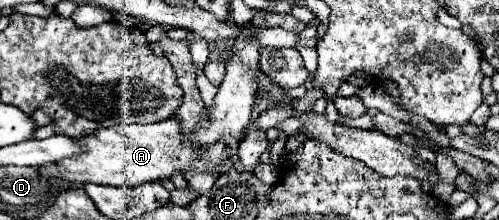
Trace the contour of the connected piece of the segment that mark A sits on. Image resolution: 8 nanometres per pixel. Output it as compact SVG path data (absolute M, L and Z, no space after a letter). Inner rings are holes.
M238 37L232 45L232 59L226 63L226 77L222 81L222 85L218 87L218 93L214 97L214 105L210 109L210 113L206 113L206 117L202 117L198 121L198 129L194 129L194 133L186 135L182 133L182 123L174 117L162 121L162 123L152 123L152 125L114 125L108 129L100 129L94 135L82 137L78 141L82 141L86 145L86 153L78 155L78 157L70 157L64 159L60 163L52 163L46 167L40 167L40 173L44 177L60 177L64 181L74 181L74 183L98 183L98 185L116 185L116 187L138 187L146 181L164 181L170 179L172 173L176 171L188 171L188 169L212 169L214 165L224 163L226 159L230 159L236 149L238 143L242 141L246 127L250 125L252 119L252 107L254 107L254 95L256 95L256 75L258 75L258 55L260 45L256 45L254 41L246 39L246 37Z

